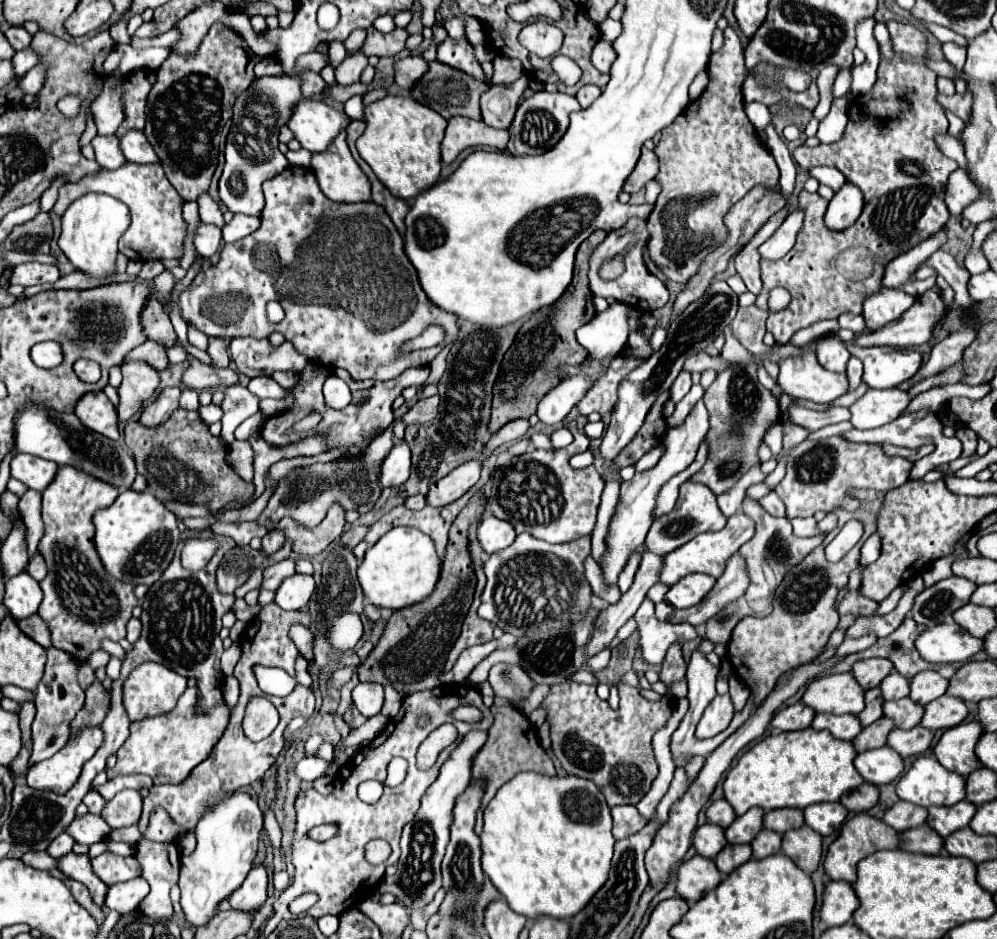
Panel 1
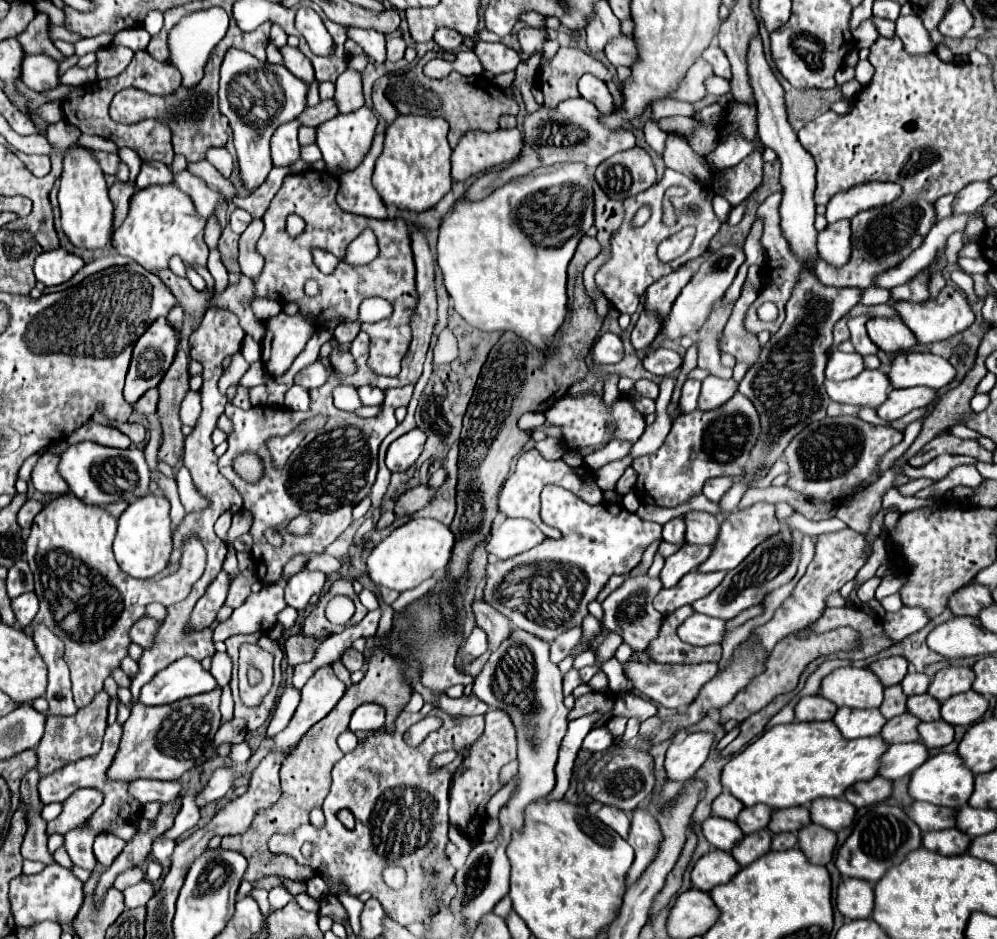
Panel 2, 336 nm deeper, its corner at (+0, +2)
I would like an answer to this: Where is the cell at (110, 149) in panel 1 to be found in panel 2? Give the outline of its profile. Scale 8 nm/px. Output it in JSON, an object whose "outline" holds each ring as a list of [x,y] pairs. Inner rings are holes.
{"outline":[[[143,160],[137,182],[139,182],[137,188],[147,188],[151,184],[169,184],[169,182],[173,182],[173,174],[165,164],[157,164],[153,160]]]}

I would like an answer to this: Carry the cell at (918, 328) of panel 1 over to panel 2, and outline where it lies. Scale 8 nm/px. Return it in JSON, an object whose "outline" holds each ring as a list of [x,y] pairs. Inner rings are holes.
{"outline":[[[945,286],[935,300],[925,300],[919,304],[897,300],[897,302],[891,302],[891,306],[899,312],[901,320],[915,334],[919,344],[931,344],[931,342],[945,340],[957,332],[963,332],[965,328],[969,328],[975,322],[975,314],[973,314],[969,302],[961,296],[959,290],[955,290],[951,286]]]}

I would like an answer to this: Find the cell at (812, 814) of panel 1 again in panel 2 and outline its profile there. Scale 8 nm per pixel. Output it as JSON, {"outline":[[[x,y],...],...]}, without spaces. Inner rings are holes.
{"outline":[[[817,798],[809,806],[811,812],[811,822],[819,824],[827,830],[839,832],[847,828],[853,822],[855,816],[855,806],[849,804],[847,800],[837,800],[837,798]]]}

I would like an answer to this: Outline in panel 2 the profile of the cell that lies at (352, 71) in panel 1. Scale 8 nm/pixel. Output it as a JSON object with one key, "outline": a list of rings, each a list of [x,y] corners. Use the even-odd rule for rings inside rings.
{"outline":[[[349,28],[347,36],[355,40],[365,54],[369,54],[375,62],[383,64],[385,62],[385,36],[375,30],[363,30],[363,28]]]}

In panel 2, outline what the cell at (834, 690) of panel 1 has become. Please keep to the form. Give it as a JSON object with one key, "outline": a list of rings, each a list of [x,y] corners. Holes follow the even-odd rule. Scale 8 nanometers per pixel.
{"outline":[[[837,668],[821,682],[821,696],[839,708],[879,708],[883,690],[883,684],[869,668]]]}

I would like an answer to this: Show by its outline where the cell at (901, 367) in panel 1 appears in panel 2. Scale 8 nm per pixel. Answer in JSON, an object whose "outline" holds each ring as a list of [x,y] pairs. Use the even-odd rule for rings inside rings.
{"outline":[[[901,352],[893,358],[887,376],[893,388],[943,388],[953,380],[955,368],[931,352]]]}

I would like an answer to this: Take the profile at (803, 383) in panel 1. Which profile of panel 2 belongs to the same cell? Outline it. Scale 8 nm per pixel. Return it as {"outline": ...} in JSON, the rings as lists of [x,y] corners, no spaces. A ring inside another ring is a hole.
{"outline":[[[863,370],[859,376],[843,382],[825,380],[825,390],[833,402],[879,408],[887,400],[889,378],[881,370]]]}

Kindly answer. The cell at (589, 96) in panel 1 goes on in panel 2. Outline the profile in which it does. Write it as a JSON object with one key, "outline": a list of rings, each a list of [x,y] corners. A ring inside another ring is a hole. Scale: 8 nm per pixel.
{"outline":[[[585,74],[579,80],[579,94],[585,100],[593,102],[599,108],[599,112],[611,112],[611,108],[613,108],[613,98],[611,98],[605,82],[591,74]]]}

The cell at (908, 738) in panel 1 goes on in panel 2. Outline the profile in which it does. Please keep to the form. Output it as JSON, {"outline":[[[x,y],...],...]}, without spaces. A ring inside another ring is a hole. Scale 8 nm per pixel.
{"outline":[[[945,720],[921,722],[917,730],[921,736],[921,742],[927,748],[941,748],[941,746],[947,746],[953,742],[953,726],[947,724]]]}

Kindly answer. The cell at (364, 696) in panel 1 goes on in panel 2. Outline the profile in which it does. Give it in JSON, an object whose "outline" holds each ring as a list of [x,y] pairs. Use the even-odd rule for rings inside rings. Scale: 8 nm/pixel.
{"outline":[[[363,704],[353,712],[351,730],[353,732],[373,732],[385,726],[385,712],[379,704]]]}

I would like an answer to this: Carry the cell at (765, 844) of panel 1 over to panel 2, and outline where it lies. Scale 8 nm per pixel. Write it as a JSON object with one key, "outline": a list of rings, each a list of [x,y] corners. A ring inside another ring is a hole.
{"outline":[[[783,832],[783,834],[775,834],[773,842],[771,842],[771,850],[789,850],[797,846],[797,836],[791,832]]]}

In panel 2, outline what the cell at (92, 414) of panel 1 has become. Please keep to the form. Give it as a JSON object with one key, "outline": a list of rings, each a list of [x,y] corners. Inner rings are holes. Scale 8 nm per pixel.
{"outline":[[[87,420],[83,426],[79,426],[69,438],[69,444],[75,442],[83,442],[83,440],[91,440],[103,446],[111,446],[111,448],[127,448],[131,444],[131,440],[127,440],[127,436],[123,436],[123,432],[119,432],[115,426],[107,426],[107,424],[97,424],[93,420]]]}

